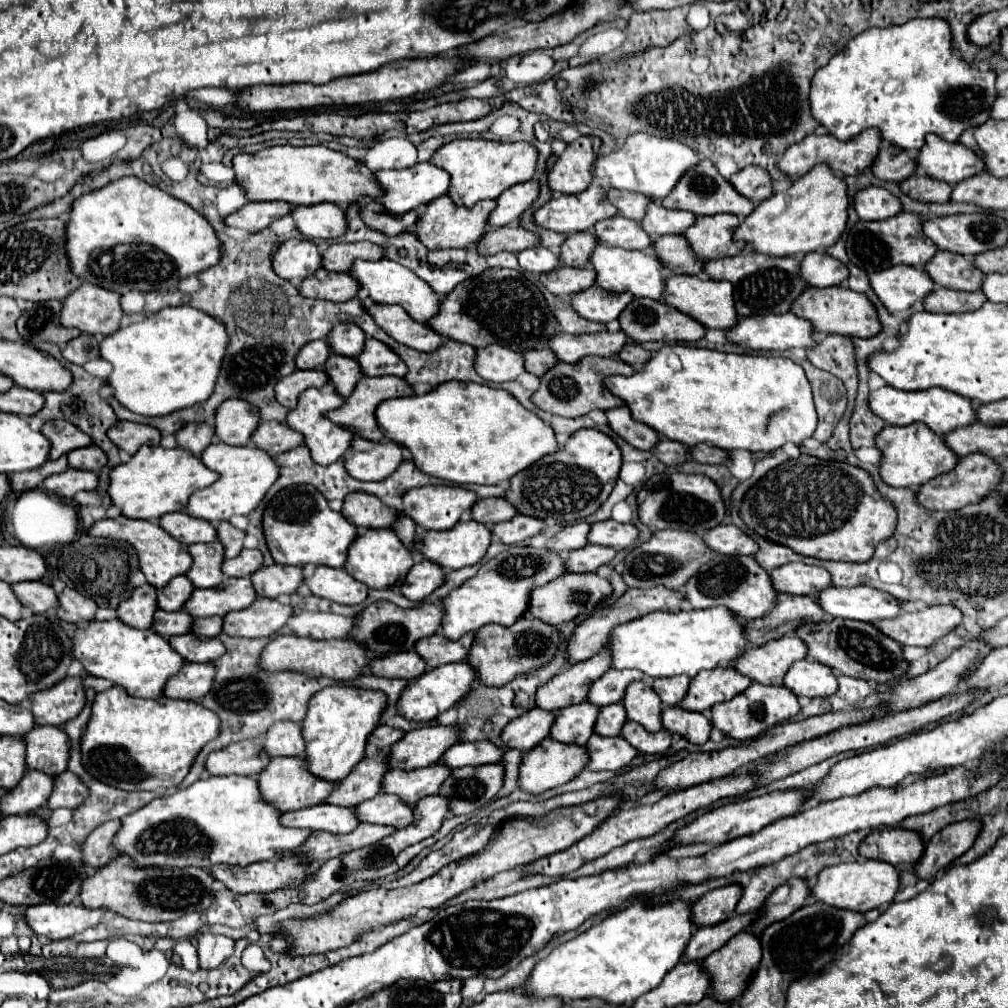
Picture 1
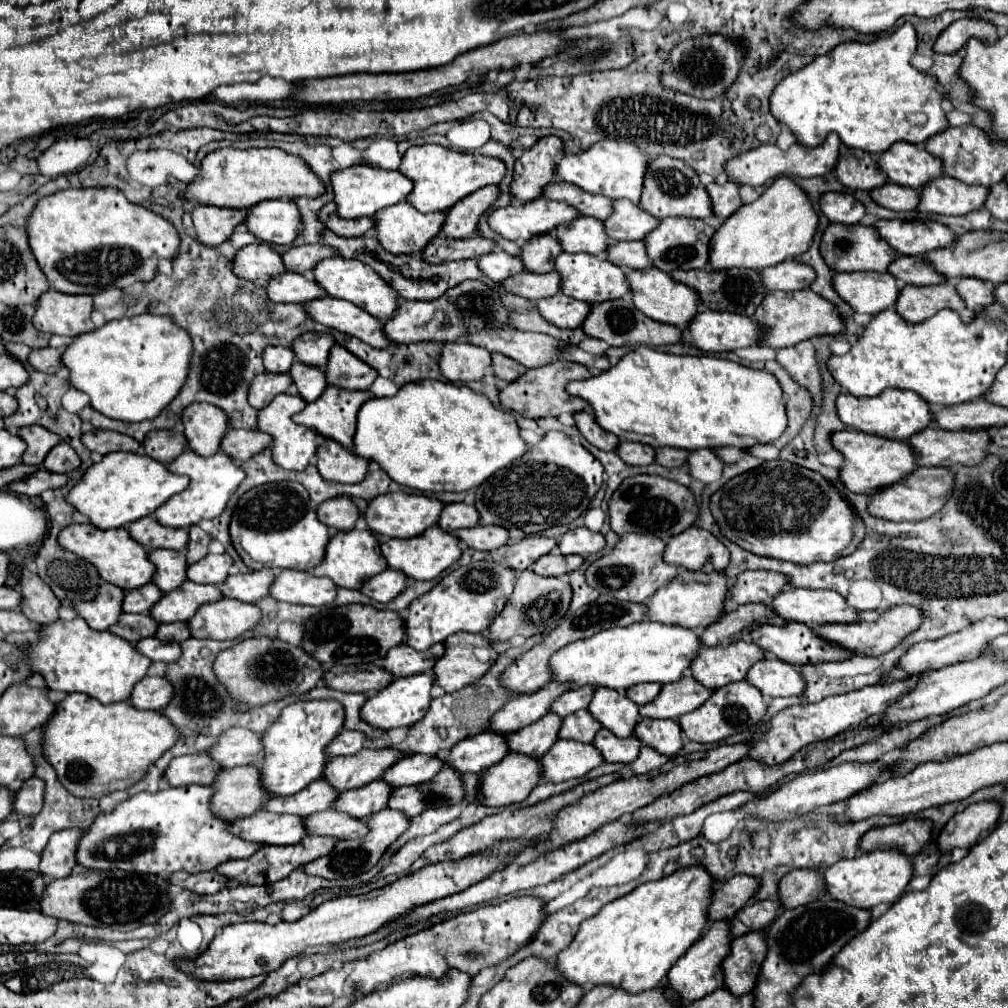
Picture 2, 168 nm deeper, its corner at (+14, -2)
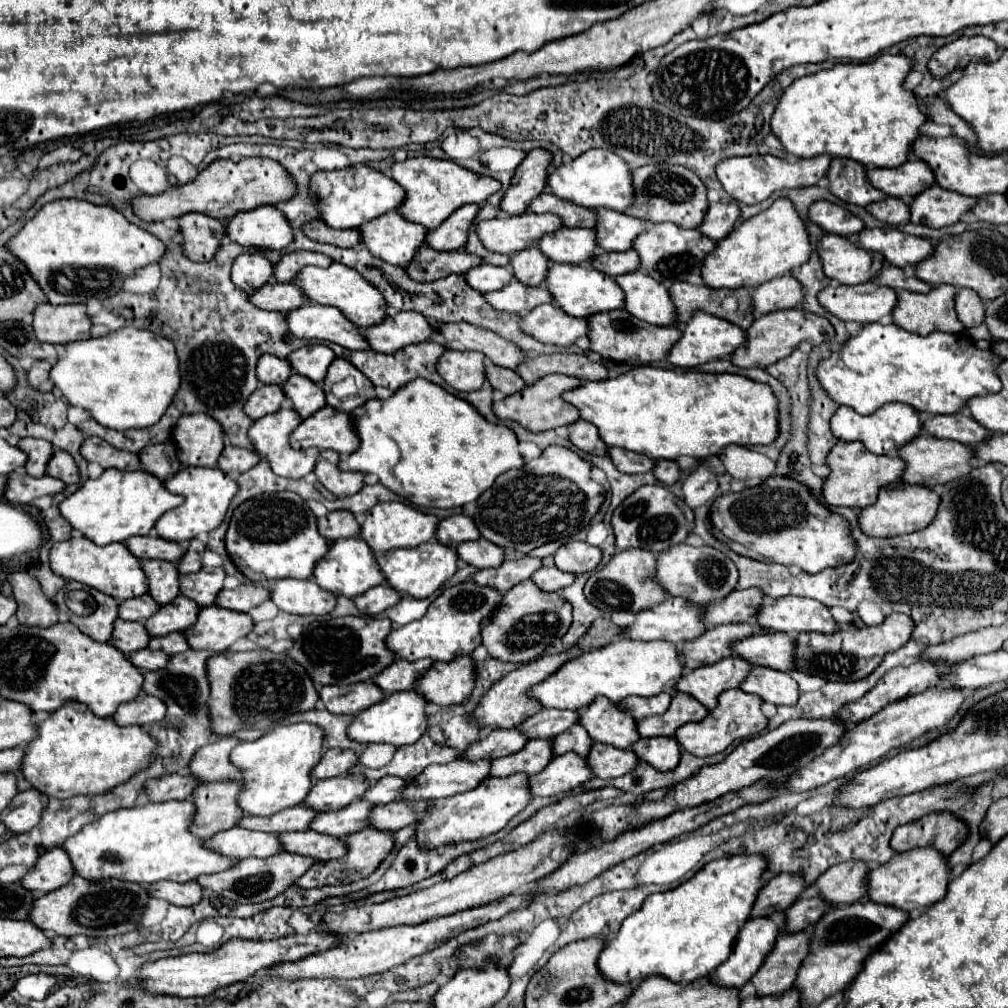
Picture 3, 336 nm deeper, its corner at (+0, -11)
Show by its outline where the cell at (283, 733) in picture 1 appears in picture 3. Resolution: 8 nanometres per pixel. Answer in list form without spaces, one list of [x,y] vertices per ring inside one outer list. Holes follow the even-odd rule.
[[[220,737],[216,743],[210,743],[198,753],[194,753],[194,759],[190,759],[188,771],[198,781],[238,781],[240,773],[230,763],[228,755],[230,751],[240,743],[240,739],[234,737]]]

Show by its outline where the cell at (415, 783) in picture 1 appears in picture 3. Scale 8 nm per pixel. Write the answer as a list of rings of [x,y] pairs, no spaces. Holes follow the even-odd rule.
[[[358,799],[344,809],[318,813],[308,829],[322,835],[330,835],[330,837],[346,837],[350,833],[356,833],[362,827],[368,827],[370,809],[372,809],[372,803]]]

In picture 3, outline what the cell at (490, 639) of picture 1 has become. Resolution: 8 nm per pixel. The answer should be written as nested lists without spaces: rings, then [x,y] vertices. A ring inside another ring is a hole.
[[[456,657],[450,663],[434,663],[418,681],[414,689],[426,697],[428,703],[440,707],[458,705],[468,699],[474,687],[474,661],[472,657]]]

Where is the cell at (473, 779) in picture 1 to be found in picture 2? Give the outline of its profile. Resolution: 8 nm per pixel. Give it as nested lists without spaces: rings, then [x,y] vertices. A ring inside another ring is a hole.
[[[442,768],[432,782],[422,782],[416,786],[396,788],[388,802],[388,808],[400,810],[408,816],[418,816],[430,808],[442,806],[458,806],[462,804],[466,794],[464,778],[460,772],[452,772],[452,768]]]

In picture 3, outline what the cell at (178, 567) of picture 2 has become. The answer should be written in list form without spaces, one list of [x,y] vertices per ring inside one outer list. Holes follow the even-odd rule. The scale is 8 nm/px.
[[[142,561],[142,571],[146,573],[146,579],[148,579],[148,595],[158,605],[166,605],[178,595],[178,569],[176,569],[176,563]]]

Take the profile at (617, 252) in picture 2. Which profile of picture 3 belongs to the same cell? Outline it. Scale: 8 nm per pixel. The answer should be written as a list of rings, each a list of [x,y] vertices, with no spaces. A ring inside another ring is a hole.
[[[632,249],[622,253],[598,253],[594,261],[590,261],[590,265],[600,273],[606,273],[608,277],[618,277],[622,273],[638,269],[638,255]]]

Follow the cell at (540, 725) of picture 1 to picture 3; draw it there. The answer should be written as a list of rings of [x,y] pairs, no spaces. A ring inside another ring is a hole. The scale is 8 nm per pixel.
[[[456,759],[446,765],[430,765],[414,777],[400,799],[406,801],[436,801],[474,789],[490,773],[490,761],[462,761]]]

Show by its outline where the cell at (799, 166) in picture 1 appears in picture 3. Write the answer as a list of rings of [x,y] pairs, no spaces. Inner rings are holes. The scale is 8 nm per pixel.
[[[750,155],[750,157],[730,157],[716,165],[716,177],[724,191],[736,199],[738,203],[754,205],[768,199],[774,191],[780,189],[796,189],[816,185],[822,177],[826,177],[826,169],[830,165],[830,157],[812,157],[812,159],[778,159],[772,155]]]

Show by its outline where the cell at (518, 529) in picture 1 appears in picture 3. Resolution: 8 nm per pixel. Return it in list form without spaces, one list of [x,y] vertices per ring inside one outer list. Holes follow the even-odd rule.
[[[484,537],[458,545],[456,553],[464,563],[468,563],[468,565],[472,565],[476,569],[498,567],[504,561],[504,551],[498,545],[486,541]]]

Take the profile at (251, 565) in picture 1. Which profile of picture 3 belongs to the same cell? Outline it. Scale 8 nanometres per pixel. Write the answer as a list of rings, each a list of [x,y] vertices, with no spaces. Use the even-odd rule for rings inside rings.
[[[204,567],[198,573],[180,575],[180,593],[196,601],[200,607],[208,607],[220,593],[224,577],[226,573],[222,567]]]

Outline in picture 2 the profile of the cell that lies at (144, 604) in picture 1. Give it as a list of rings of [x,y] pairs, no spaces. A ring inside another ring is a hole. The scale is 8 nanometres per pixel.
[[[104,582],[100,586],[96,600],[94,602],[78,602],[76,610],[78,610],[78,616],[88,620],[90,628],[108,630],[110,626],[114,626],[120,620],[122,602],[124,602],[124,590]]]

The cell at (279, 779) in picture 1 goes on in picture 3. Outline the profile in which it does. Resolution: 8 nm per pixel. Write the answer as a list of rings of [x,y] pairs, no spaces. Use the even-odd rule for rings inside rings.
[[[222,781],[214,785],[198,785],[192,793],[192,801],[198,807],[194,815],[194,825],[190,831],[196,837],[208,839],[218,831],[230,829],[242,815],[242,809],[236,803],[240,783]]]

